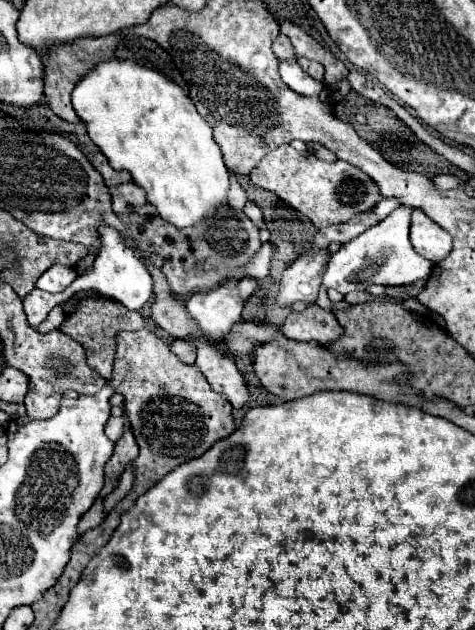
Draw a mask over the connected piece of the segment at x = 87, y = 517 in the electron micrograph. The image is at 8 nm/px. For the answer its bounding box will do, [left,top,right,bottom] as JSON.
[77,499,103,535]

